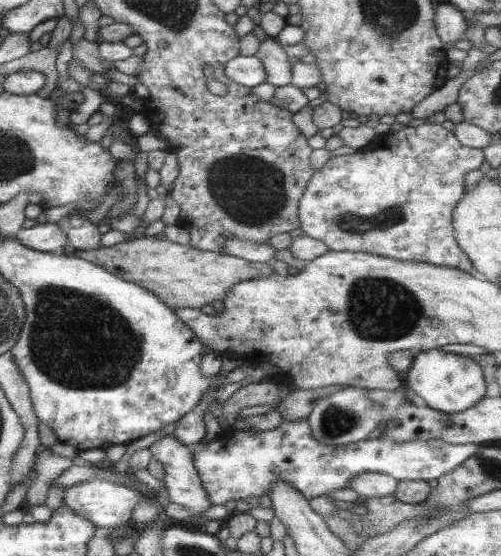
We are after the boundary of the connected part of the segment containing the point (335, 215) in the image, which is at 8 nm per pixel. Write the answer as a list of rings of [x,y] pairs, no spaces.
[[[424,122],[423,124],[411,126],[394,126],[388,131],[388,143],[386,147],[375,147],[373,141],[370,145],[355,152],[348,154],[330,156],[329,159],[316,170],[307,181],[306,187],[300,195],[297,203],[296,217],[299,221],[299,228],[302,236],[308,236],[312,239],[319,239],[330,251],[353,251],[364,252],[372,255],[381,255],[386,259],[394,259],[394,261],[416,261],[416,263],[426,263],[426,265],[434,265],[434,267],[450,267],[450,269],[458,269],[464,273],[472,273],[471,264],[467,255],[457,246],[453,236],[453,227],[451,224],[452,210],[458,200],[464,193],[464,175],[468,171],[474,171],[482,165],[483,153],[481,149],[465,146],[461,144],[452,131],[446,130],[441,124],[433,124]]]

